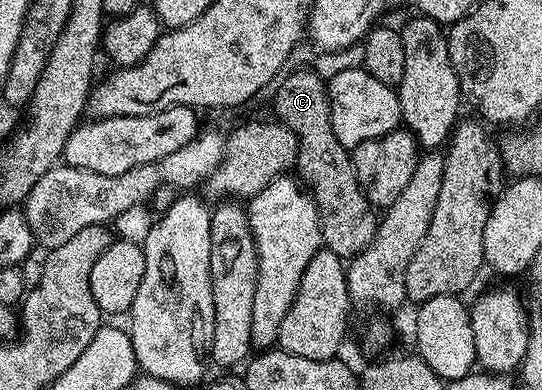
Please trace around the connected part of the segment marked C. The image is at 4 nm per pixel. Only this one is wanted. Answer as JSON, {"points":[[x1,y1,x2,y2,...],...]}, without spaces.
{"points":[[312,68,295,69,279,79,275,90,276,99,272,102,275,117,296,133,298,156,294,170,316,201,323,245,342,260,351,260,374,240,378,214,358,184,349,147,334,136,325,79]]}

